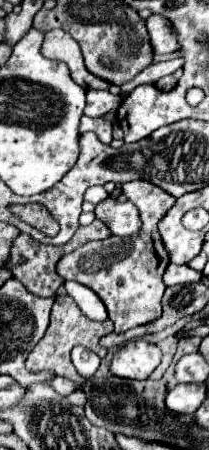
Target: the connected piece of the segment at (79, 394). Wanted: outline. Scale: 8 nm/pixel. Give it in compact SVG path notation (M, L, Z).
M62 296L62 298L56 298L54 306L52 306L52 316L50 316L50 326L44 334L44 338L32 348L32 352L28 354L26 358L26 368L31 372L39 372L42 370L52 370L57 376L66 377L67 379L75 382L78 388L73 394L68 395L66 398L69 404L74 406L83 407L87 402L86 394L81 390L85 383L85 379L81 376L74 376L78 372L74 372L74 366L70 359L70 353L72 348L76 345L82 345L87 350L96 353L100 358L104 358L107 355L107 349L99 345L100 338L104 334L110 334L114 332L114 324L110 320L106 322L92 322L88 320L80 308L76 306L76 302L68 296Z

